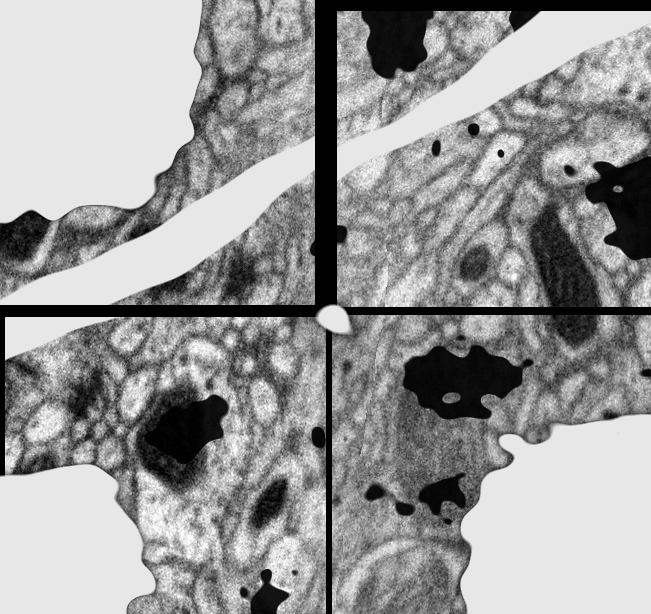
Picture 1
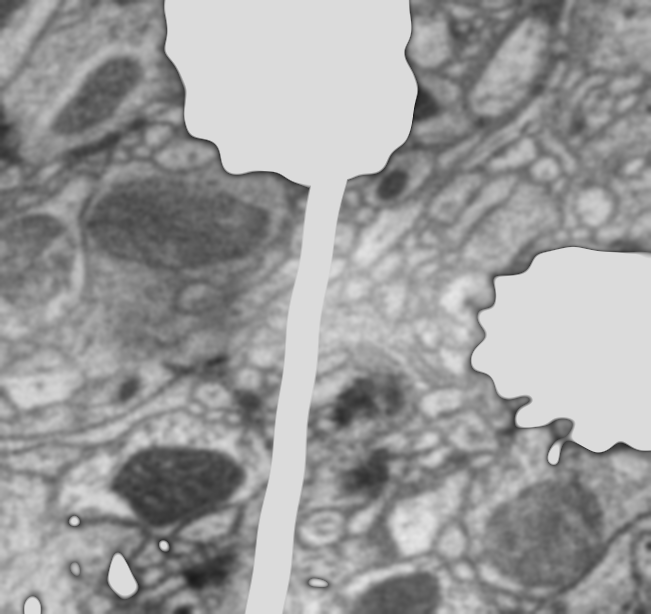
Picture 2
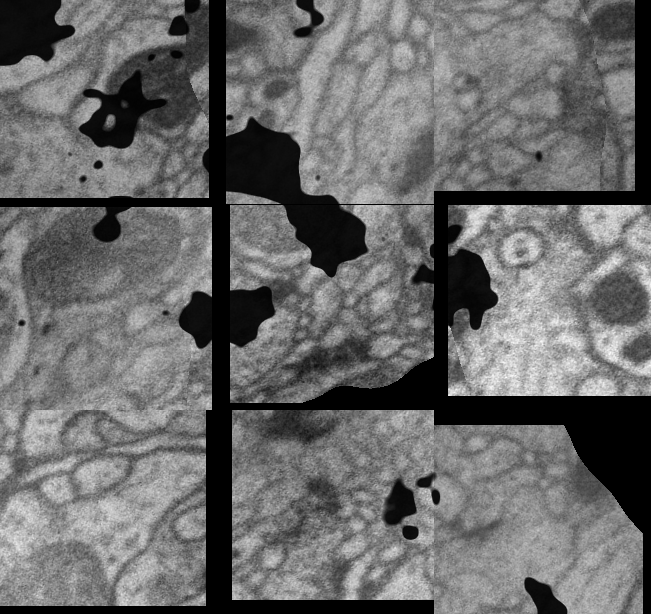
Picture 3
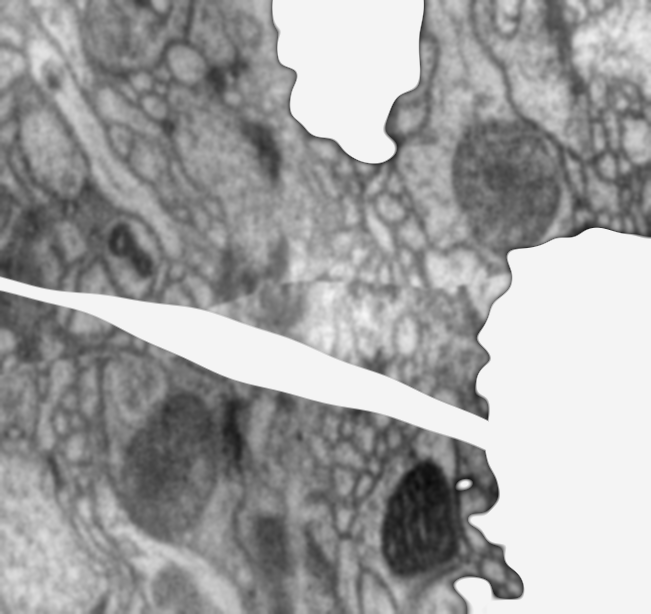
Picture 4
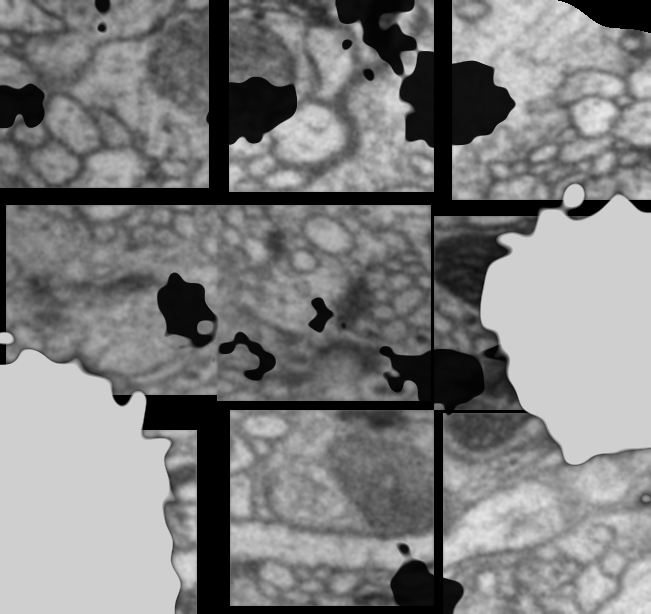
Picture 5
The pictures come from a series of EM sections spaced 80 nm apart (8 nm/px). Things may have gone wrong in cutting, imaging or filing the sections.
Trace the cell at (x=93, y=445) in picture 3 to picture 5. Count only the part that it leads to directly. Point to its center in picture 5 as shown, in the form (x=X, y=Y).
(x=56, y=160)

